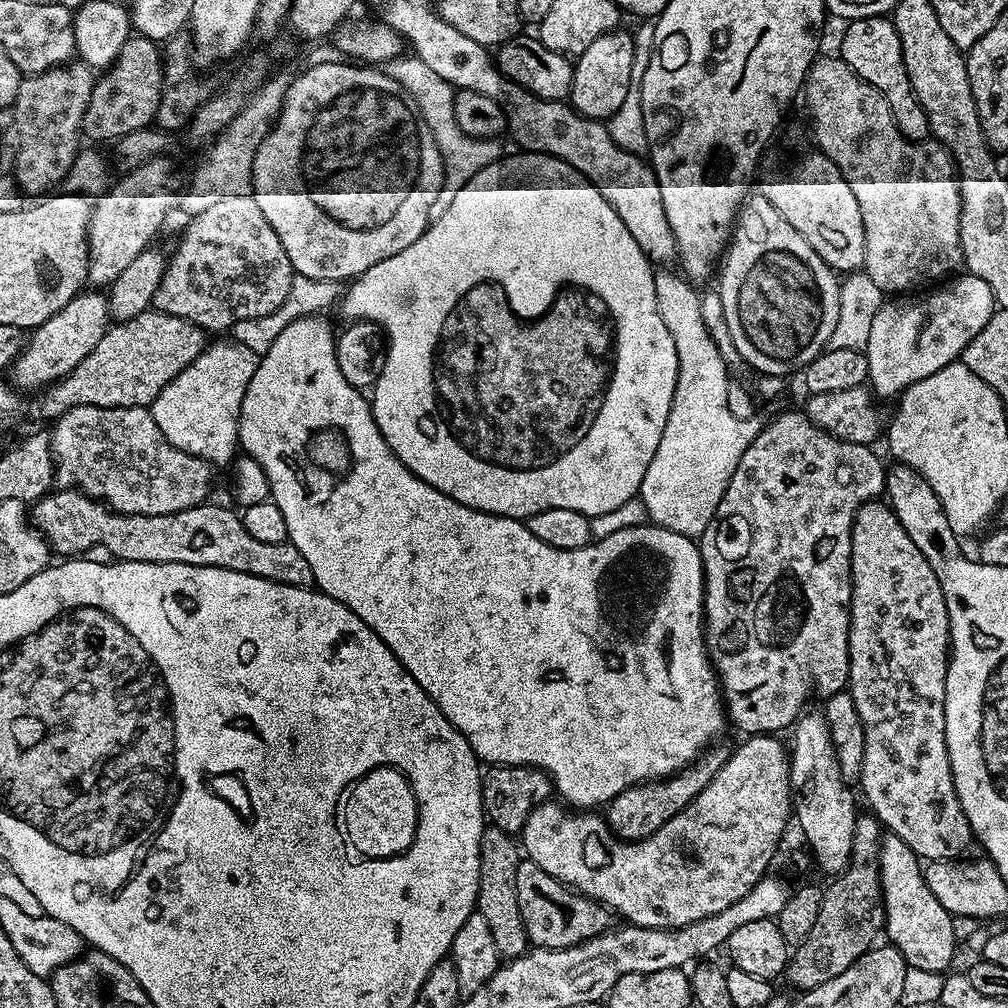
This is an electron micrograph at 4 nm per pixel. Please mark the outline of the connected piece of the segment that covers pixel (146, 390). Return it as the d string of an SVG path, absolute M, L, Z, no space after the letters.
M149 310L138 314L138 318L113 323L102 342L70 374L47 385L37 395L41 396L36 400L36 412L54 422L74 406L148 408L171 380L204 353L205 347L204 329L174 314Z

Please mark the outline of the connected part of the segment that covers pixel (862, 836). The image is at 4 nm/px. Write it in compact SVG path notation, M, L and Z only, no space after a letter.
M871 814L857 815L854 822L854 846L850 854L850 862L840 872L831 877L832 880L824 888L822 898L822 911L818 913L818 919L806 934L806 938L800 944L791 949L788 957L786 977L790 983L800 992L814 990L814 986L822 986L822 982L830 982L830 978L838 978L842 970L854 966L858 958L867 954L869 948L877 943L876 935L881 935L884 926L884 895L880 885L880 842L882 839L882 825Z

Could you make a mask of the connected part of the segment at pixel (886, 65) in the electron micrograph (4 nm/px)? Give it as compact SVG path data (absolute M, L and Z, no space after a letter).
M871 16L870 18L858 18L847 21L844 37L840 40L839 59L845 60L886 102L892 111L894 122L898 130L908 140L923 142L929 139L932 127L928 121L928 115L924 107L914 94L914 86L910 82L910 74L906 68L902 42L898 36L898 30L892 25L888 16Z

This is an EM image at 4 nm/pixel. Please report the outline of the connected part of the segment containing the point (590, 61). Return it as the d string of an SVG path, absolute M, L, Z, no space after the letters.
M617 30L594 38L581 56L575 57L572 69L570 103L587 120L607 121L622 106L630 90L630 70L638 67L634 56L636 37L631 31Z

